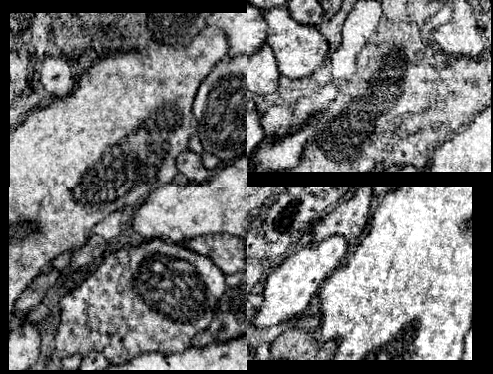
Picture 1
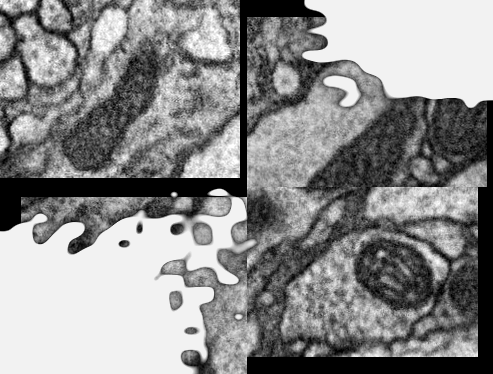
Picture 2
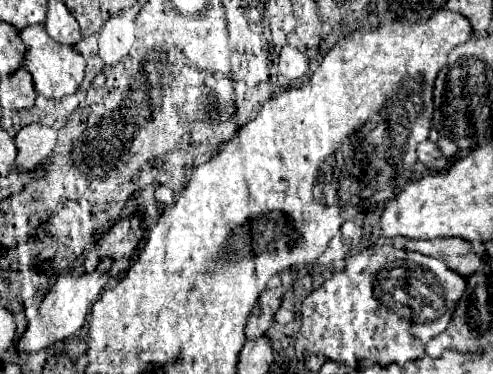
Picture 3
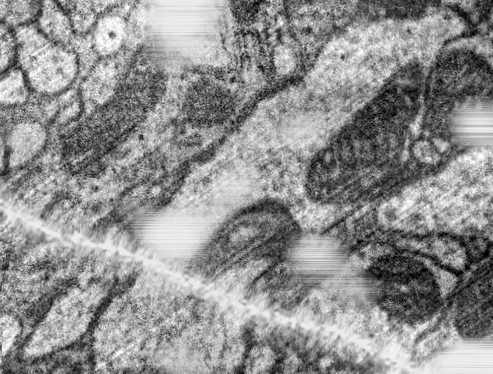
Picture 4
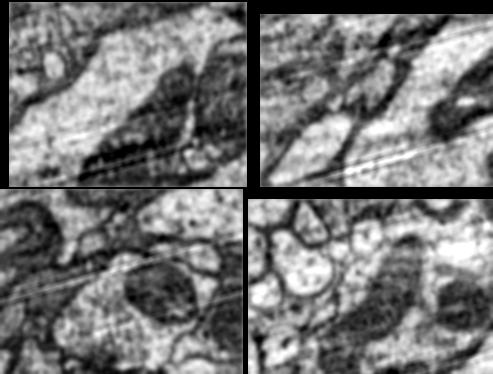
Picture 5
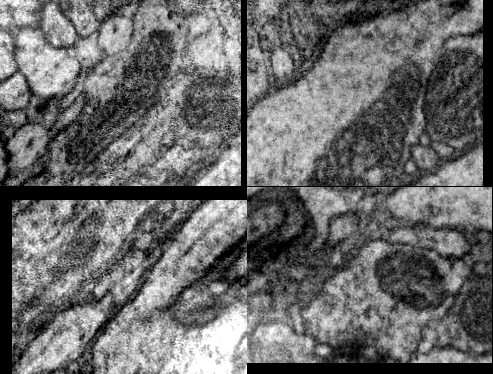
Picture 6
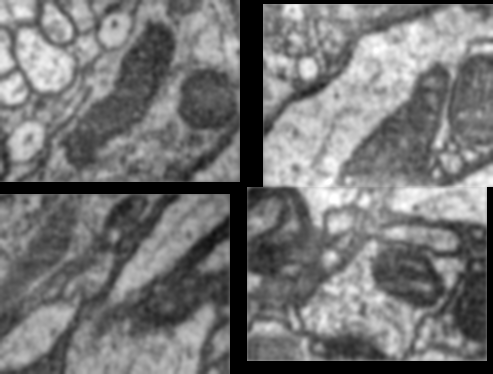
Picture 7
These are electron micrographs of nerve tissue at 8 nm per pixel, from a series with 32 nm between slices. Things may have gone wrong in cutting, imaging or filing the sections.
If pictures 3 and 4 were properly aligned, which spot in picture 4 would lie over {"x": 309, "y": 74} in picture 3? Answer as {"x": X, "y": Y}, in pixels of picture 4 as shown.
{"x": 301, "y": 71}

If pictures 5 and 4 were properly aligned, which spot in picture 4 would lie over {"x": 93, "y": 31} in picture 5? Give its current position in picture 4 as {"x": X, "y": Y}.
{"x": 323, "y": 27}

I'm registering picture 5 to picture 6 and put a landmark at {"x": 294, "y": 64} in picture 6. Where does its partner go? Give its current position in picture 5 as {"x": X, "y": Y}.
{"x": 66, "y": 67}

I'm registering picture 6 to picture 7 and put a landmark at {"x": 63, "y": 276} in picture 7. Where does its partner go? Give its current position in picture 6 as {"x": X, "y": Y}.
{"x": 91, "y": 282}

